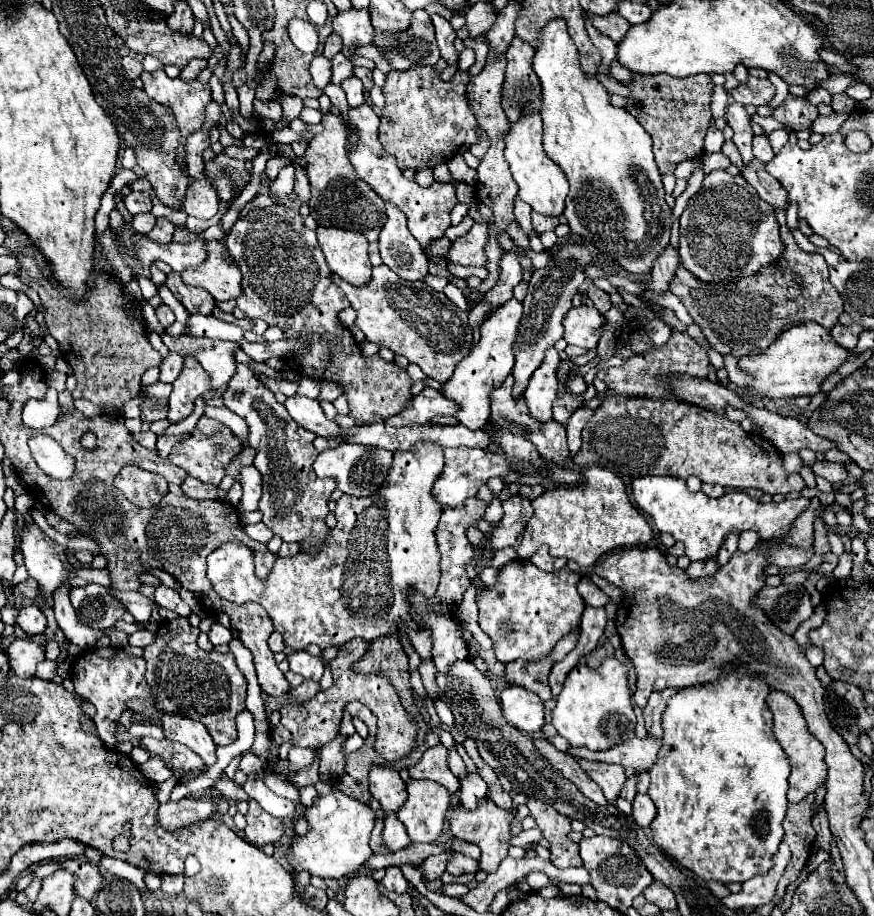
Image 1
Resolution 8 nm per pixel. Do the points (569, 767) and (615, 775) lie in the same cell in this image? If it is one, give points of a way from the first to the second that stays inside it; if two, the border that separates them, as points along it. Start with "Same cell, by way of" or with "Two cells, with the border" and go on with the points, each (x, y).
Two cells, with the border (576, 758), (581, 768), (588, 774), (588, 777), (591, 777), (591, 780), (594, 780), (599, 785), (603, 793)

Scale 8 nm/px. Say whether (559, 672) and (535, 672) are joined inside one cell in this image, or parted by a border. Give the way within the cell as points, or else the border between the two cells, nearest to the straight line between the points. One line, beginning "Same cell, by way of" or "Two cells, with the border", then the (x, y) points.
Two cells, with the border (553, 664), (548, 679), (553, 698)

